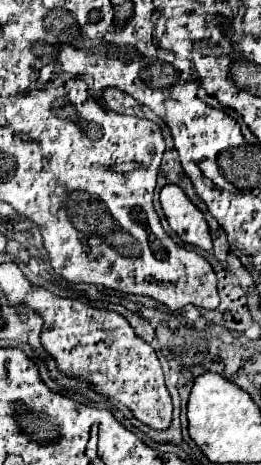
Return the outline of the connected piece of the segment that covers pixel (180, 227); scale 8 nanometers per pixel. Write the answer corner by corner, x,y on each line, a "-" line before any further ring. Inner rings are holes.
173,184
165,186
161,190
159,200
171,228
179,234
183,242
203,250
213,248
209,226
205,222
203,212
185,196
185,192
179,186
173,186

